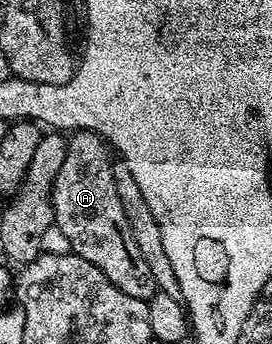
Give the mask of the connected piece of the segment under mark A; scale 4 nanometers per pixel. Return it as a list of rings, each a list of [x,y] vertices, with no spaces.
[[[76,131],[66,139],[64,165],[60,165],[52,189],[54,227],[66,238],[70,246],[67,248],[84,257],[84,261],[92,261],[116,289],[128,293],[128,297],[149,301],[159,290],[136,245],[132,227],[116,193],[114,166],[109,154],[106,140],[95,131]]]

